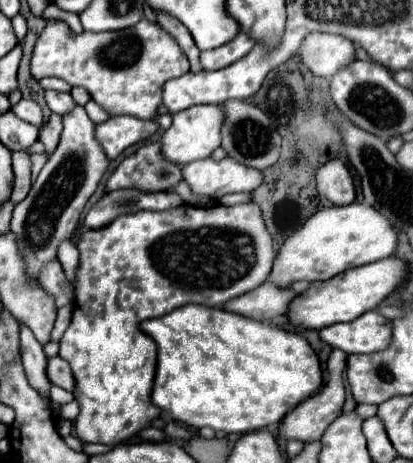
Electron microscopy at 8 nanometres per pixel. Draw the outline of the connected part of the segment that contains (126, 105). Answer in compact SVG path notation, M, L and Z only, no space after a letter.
M147 18L133 28L99 34L75 34L63 20L51 22L39 34L29 64L29 74L35 80L47 76L63 78L71 86L89 90L91 98L109 114L129 114L143 120L155 118L157 106L161 104L161 86L185 72L189 72L189 60L175 38Z

